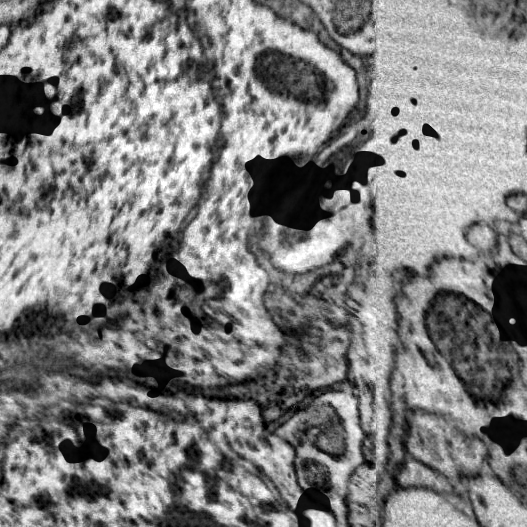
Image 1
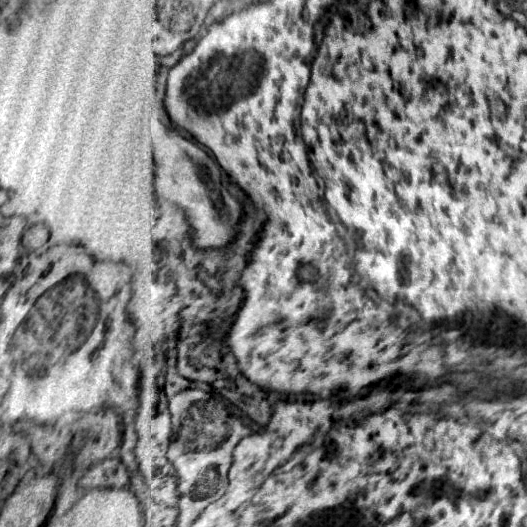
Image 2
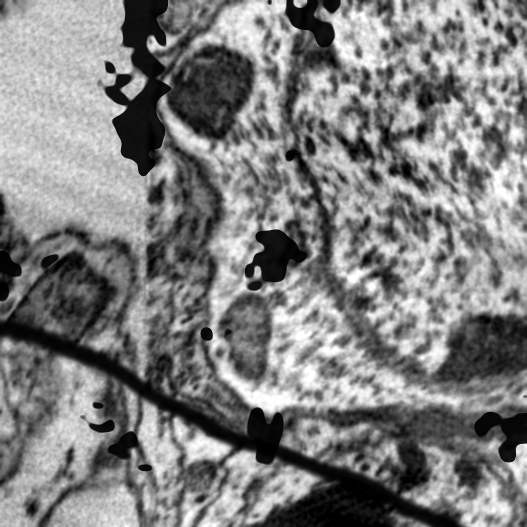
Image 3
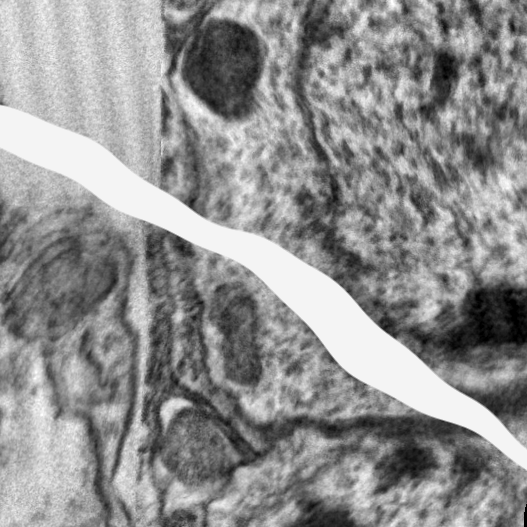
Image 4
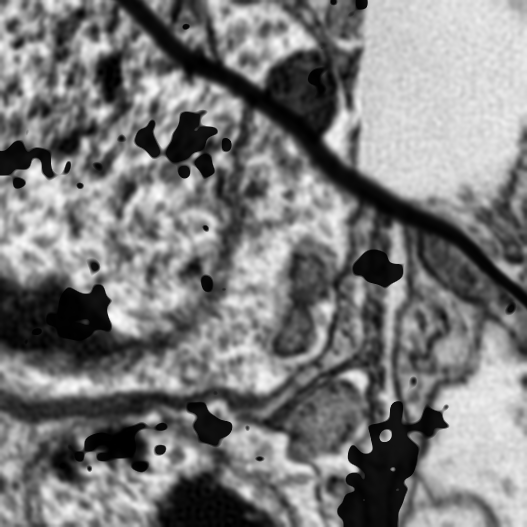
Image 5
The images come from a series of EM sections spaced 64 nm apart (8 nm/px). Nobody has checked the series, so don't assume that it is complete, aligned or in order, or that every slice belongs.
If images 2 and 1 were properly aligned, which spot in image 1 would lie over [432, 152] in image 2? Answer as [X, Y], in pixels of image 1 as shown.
[94, 152]

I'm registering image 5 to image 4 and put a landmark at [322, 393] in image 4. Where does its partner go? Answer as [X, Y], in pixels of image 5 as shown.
[197, 363]

